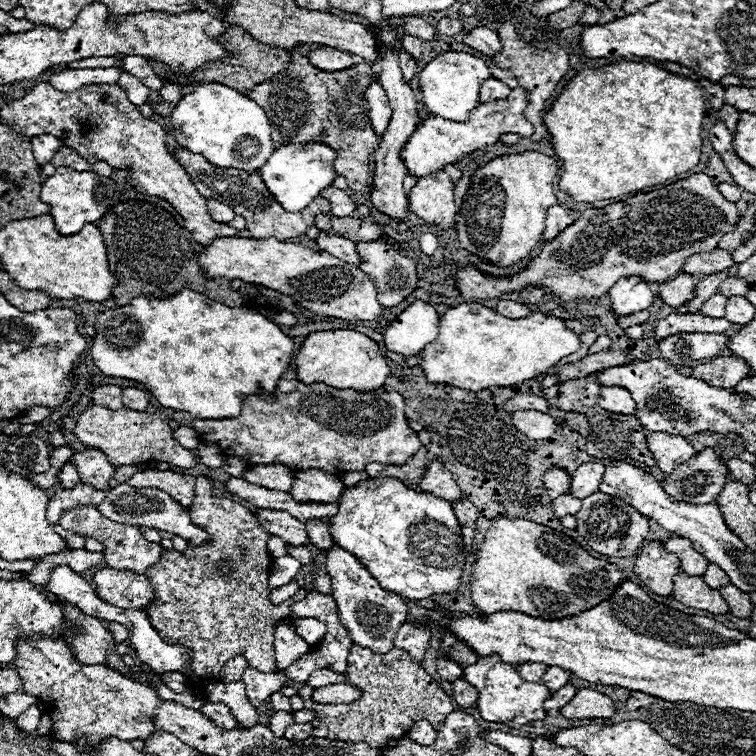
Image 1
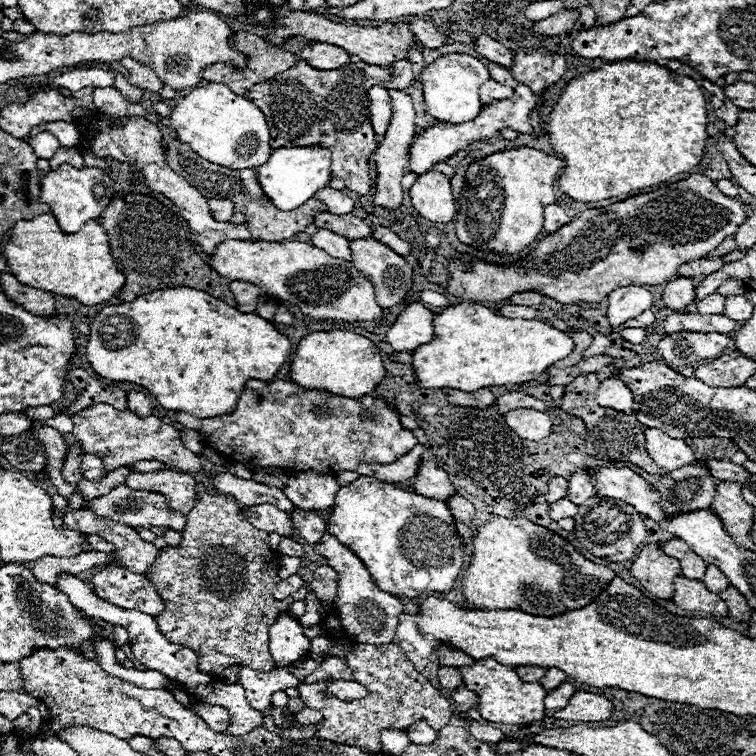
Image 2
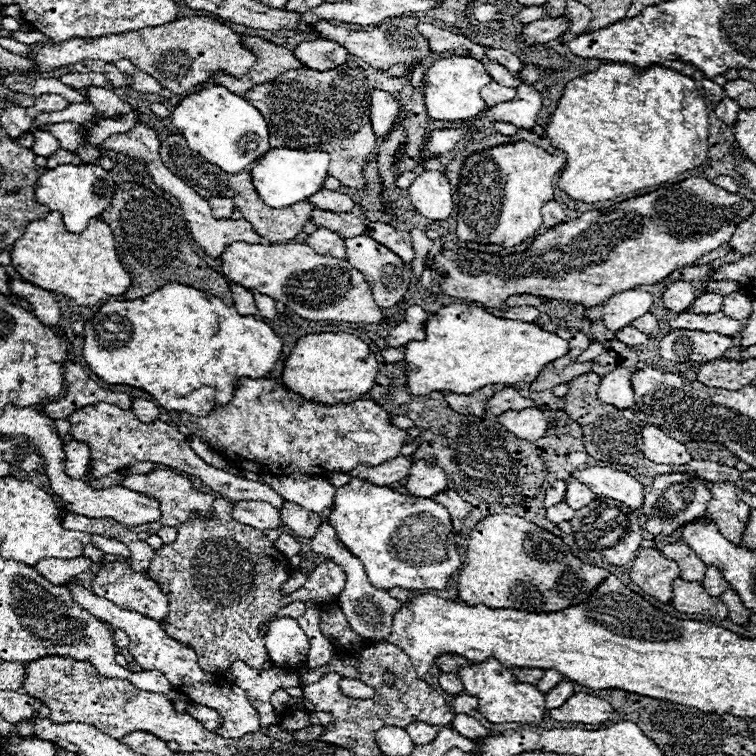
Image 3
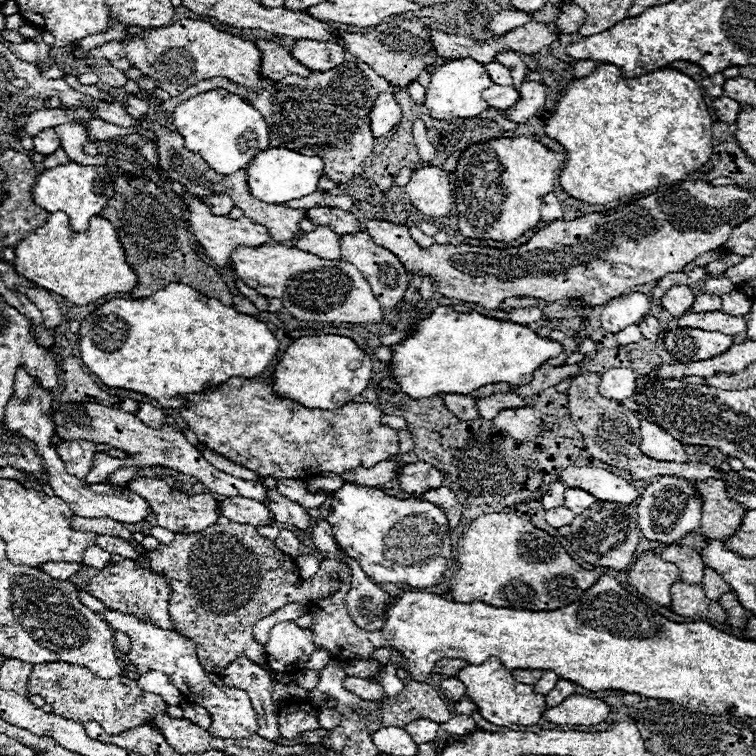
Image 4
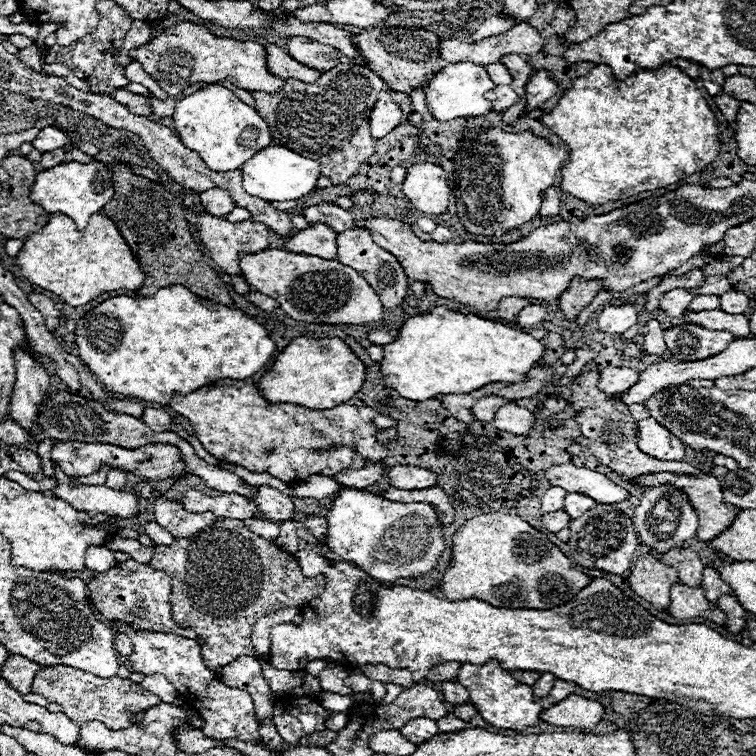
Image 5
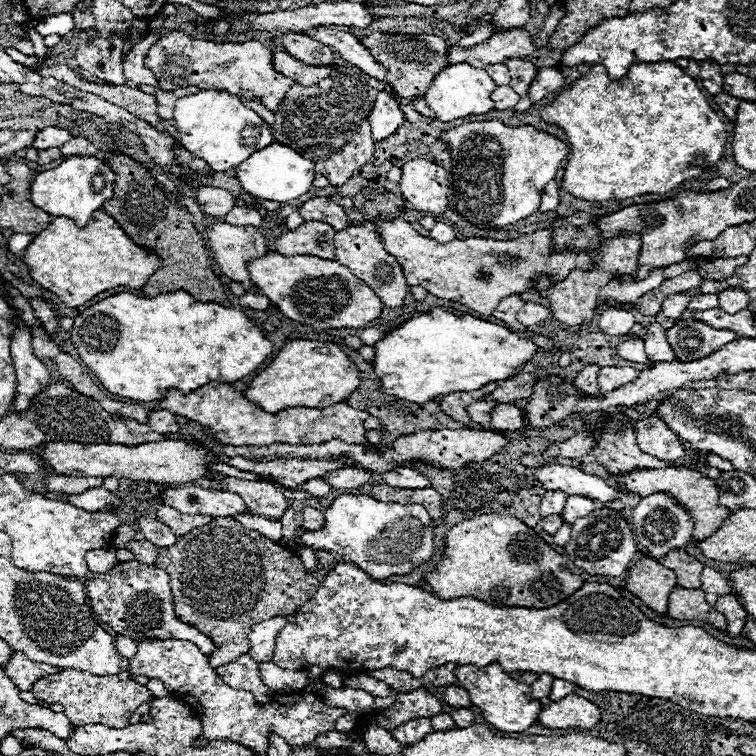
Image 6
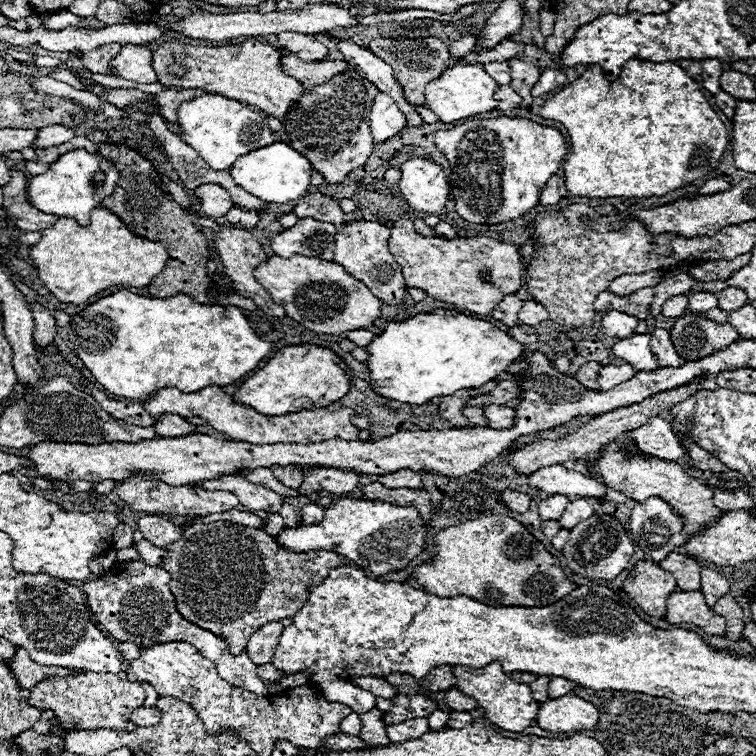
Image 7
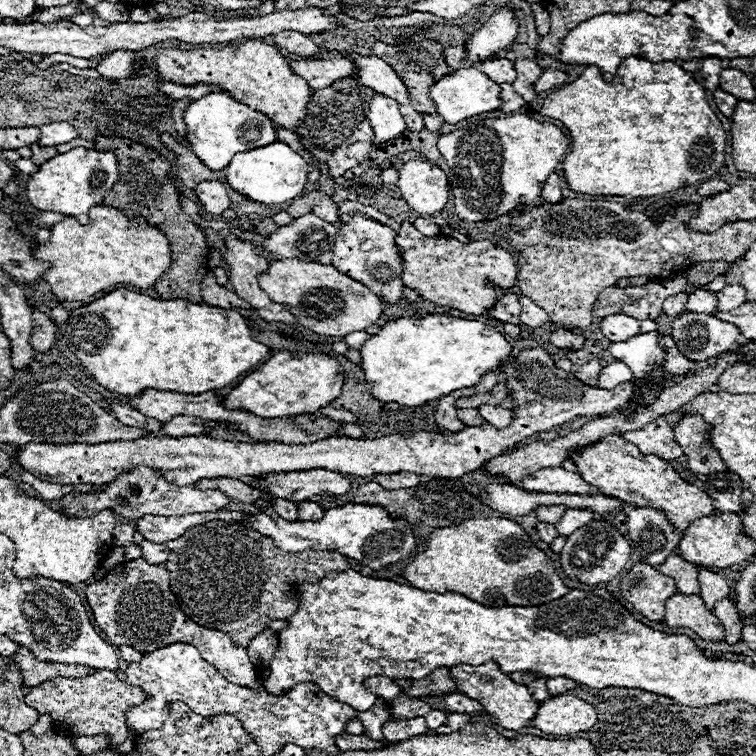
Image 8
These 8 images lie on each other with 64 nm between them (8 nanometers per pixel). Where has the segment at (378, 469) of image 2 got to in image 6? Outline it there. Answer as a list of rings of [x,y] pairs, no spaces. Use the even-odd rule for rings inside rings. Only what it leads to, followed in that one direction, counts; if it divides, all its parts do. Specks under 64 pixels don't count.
[[[340,468],[338,472],[332,472],[324,480],[334,488],[334,490],[352,490],[352,488],[362,488],[374,478],[374,472],[368,472],[364,468]]]

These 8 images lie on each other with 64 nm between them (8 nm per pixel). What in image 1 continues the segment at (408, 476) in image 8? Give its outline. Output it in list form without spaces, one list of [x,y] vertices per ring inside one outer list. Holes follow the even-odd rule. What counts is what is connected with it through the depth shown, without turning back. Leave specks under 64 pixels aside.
[[[430,462],[422,480],[420,480],[420,488],[428,494],[440,496],[444,500],[456,502],[462,500],[462,492],[458,488],[458,484],[454,482],[454,476],[448,468],[444,468],[440,462]]]

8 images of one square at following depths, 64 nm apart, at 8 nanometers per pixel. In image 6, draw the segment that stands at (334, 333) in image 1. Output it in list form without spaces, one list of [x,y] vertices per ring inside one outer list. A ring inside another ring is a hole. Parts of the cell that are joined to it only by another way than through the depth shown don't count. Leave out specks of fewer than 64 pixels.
[[[292,340],[278,352],[270,366],[250,382],[246,398],[254,400],[266,412],[276,412],[288,406],[328,408],[332,404],[344,402],[352,392],[358,390],[358,374],[360,372],[354,370],[354,362],[342,352],[338,344],[318,340]]]

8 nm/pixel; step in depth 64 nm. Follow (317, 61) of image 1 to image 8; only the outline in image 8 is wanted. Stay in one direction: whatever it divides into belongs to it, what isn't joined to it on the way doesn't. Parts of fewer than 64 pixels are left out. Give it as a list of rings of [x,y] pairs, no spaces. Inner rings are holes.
[[[278,32],[274,36],[274,44],[278,48],[286,50],[288,54],[294,54],[300,58],[312,58],[312,56],[320,54],[320,46],[314,44],[312,38],[302,32]]]

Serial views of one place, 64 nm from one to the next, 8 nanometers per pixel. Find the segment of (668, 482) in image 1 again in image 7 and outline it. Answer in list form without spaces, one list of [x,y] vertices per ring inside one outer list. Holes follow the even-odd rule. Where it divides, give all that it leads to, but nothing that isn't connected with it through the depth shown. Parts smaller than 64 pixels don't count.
[[[652,496],[644,500],[642,504],[636,504],[630,514],[630,538],[634,540],[634,546],[640,548],[648,560],[660,562],[666,558],[666,554],[678,550],[686,540],[688,534],[684,534],[684,522],[682,516],[678,516],[668,502],[664,502],[658,496]]]

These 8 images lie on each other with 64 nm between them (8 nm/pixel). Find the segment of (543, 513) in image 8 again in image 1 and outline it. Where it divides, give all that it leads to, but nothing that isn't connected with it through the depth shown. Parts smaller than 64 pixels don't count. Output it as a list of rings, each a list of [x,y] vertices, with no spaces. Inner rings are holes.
[[[552,466],[544,472],[544,486],[550,498],[560,496],[562,492],[568,492],[570,488],[570,474],[558,466]]]

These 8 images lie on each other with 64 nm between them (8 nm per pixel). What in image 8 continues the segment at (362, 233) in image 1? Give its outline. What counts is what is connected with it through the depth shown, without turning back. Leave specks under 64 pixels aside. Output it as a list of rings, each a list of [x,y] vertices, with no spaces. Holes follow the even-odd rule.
[[[312,190],[312,192],[298,196],[298,200],[292,200],[292,204],[286,208],[286,212],[294,218],[304,216],[304,214],[314,214],[322,220],[328,220],[330,224],[340,222],[338,206],[332,202],[330,196],[326,196],[320,190]]]

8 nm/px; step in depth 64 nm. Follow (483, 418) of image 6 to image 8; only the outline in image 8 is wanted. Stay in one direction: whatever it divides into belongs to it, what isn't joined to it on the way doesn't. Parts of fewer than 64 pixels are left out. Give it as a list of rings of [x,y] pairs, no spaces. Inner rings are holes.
[[[460,408],[458,418],[462,418],[462,422],[466,426],[482,426],[486,422],[486,420],[482,420],[482,416],[478,414],[476,408]]]

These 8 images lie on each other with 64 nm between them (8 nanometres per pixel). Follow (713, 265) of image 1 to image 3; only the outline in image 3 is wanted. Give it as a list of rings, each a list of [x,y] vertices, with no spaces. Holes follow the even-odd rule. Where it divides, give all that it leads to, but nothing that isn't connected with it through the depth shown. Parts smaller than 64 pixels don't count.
[[[702,264],[702,266],[688,266],[688,268],[680,268],[678,272],[672,272],[670,278],[664,280],[664,284],[668,286],[670,282],[676,280],[686,280],[686,282],[694,282],[694,280],[704,280],[706,276],[712,274],[712,266],[710,264]]]

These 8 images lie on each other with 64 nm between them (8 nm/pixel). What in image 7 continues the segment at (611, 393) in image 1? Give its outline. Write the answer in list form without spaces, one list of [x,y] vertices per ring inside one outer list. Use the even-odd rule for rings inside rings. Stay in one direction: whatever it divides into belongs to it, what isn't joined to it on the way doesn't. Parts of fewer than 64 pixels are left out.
[[[622,364],[622,366],[602,366],[600,372],[598,372],[598,384],[600,384],[600,390],[602,392],[608,392],[610,388],[622,384],[622,382],[628,382],[630,378],[636,376],[636,370],[630,366],[630,364]]]

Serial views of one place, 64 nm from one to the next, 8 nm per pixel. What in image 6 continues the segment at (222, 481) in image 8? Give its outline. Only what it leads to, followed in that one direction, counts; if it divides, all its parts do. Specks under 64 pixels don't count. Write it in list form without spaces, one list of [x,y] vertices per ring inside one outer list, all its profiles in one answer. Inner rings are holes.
[[[226,478],[226,484],[222,490],[238,492],[242,500],[246,500],[246,506],[260,516],[268,516],[272,520],[280,520],[284,516],[286,508],[290,506],[286,496],[268,482],[250,482],[240,478]]]

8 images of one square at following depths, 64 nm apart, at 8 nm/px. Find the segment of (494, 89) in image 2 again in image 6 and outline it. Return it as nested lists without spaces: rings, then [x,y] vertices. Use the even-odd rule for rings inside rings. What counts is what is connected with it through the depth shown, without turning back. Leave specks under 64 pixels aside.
[[[498,86],[492,94],[490,100],[494,100],[494,108],[496,110],[510,110],[518,104],[520,96],[512,90],[512,86]]]

